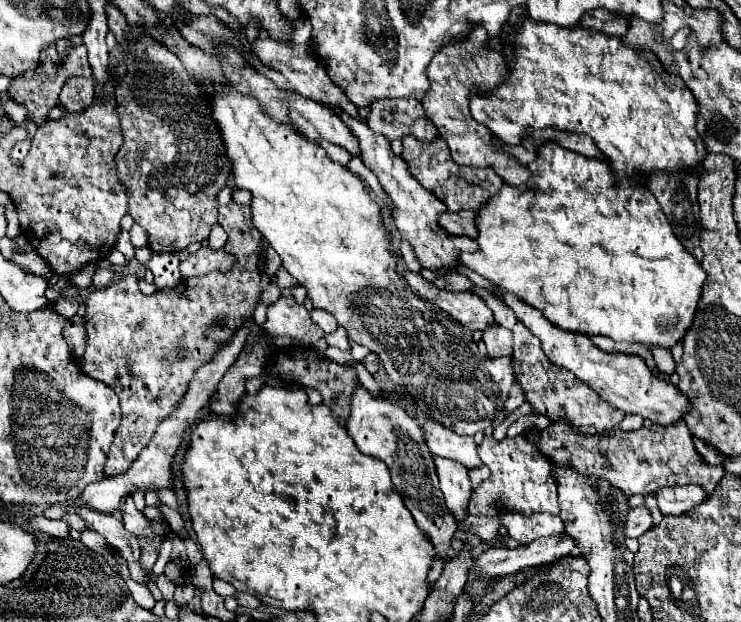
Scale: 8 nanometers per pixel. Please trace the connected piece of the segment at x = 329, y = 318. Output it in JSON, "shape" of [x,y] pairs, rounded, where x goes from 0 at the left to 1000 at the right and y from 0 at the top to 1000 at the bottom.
{"shape":[[[424,495],[418,505],[421,505],[421,514],[424,514],[440,537],[445,537],[445,534],[451,534],[451,531],[456,527],[456,518],[453,518],[453,511],[451,511],[448,505],[443,505],[443,502],[437,502],[437,498],[429,498],[429,495]]]}

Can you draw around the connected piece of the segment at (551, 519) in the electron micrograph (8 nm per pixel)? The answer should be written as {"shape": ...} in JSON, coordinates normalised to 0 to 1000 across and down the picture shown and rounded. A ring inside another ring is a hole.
{"shape":[[[675,807],[669,810],[669,833],[683,846],[686,862],[699,868],[702,875],[713,875],[723,865],[734,865],[742,859],[761,859],[761,842],[756,836],[756,830],[745,830],[745,826],[715,826],[707,830],[702,823],[694,823],[688,817],[683,817]]]}

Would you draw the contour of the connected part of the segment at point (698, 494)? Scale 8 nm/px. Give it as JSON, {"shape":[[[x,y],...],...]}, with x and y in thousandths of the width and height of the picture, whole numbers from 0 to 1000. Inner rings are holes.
{"shape":[[[939,778],[901,781],[901,785],[893,785],[885,791],[885,804],[888,804],[888,817],[891,817],[893,830],[923,826],[953,801],[955,801],[953,791]]]}

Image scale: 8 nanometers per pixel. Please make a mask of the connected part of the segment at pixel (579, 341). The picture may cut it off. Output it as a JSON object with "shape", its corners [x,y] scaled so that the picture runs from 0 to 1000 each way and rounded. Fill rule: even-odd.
{"shape":[[[664,463],[661,473],[672,476],[680,482],[680,489],[696,505],[696,511],[731,550],[734,569],[742,576],[742,582],[767,592],[775,598],[785,614],[791,614],[807,637],[818,646],[823,646],[829,656],[845,662],[845,666],[864,666],[866,672],[880,675],[883,682],[891,685],[904,685],[912,675],[920,672],[920,666],[928,659],[931,646],[926,637],[915,630],[904,614],[888,611],[880,605],[880,595],[872,588],[872,582],[864,572],[850,572],[850,569],[837,569],[837,566],[812,566],[794,540],[788,537],[767,537],[761,531],[753,531],[748,521],[742,521],[729,498],[721,492],[710,489],[699,476],[677,466],[677,463]]]}

